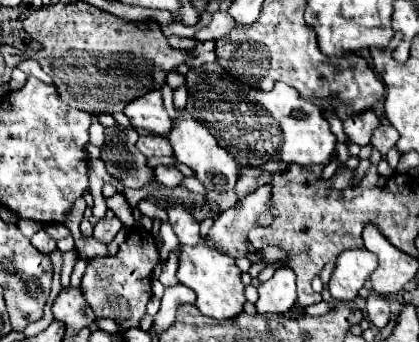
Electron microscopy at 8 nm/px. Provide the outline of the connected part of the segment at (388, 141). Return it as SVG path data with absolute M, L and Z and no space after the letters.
M381 123L373 133L373 145L379 149L381 155L385 155L397 143L397 139L399 139L399 133L389 123Z

